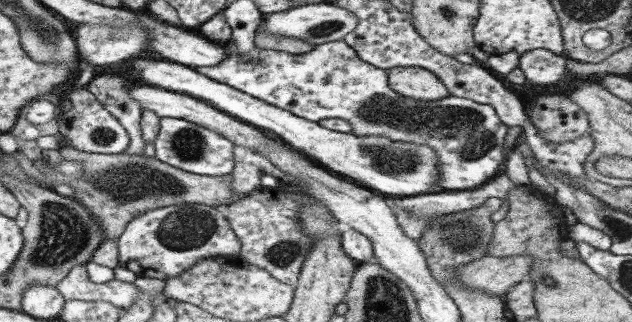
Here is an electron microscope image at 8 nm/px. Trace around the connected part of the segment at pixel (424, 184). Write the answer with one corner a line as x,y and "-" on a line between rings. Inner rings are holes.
137,60
131,74
147,86
161,88
170,92
187,94
205,101
221,112
227,113
248,125
271,130
281,138
281,142
311,158
319,166
339,173
343,178
355,180
356,184
371,190
378,190
387,197
412,197
441,192
438,186
440,175
438,156
426,144
389,140
384,136
355,136
352,132
335,132
288,110
267,104
245,92
229,87
203,76
192,67
176,62
155,62

